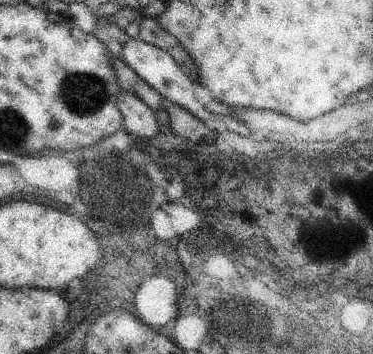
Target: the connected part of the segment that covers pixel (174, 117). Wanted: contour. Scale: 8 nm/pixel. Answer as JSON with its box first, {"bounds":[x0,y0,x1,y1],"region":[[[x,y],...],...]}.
{"bounds":[162,98,215,142],"region":[[[165,98],[162,102],[162,105],[166,108],[167,114],[169,115],[169,124],[171,124],[171,128],[179,134],[179,136],[183,136],[183,138],[189,138],[189,140],[195,140],[195,142],[213,142],[213,138],[215,138],[215,134],[209,130],[209,125],[207,122],[200,120],[186,110]]]}

